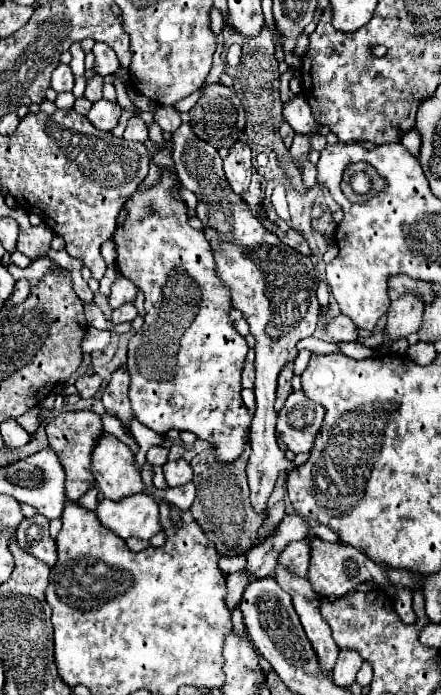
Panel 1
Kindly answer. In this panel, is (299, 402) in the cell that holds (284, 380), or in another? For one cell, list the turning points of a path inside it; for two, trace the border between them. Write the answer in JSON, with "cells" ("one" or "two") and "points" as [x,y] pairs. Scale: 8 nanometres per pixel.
{"cells":"two","points":[[278,412],[281,411],[281,409],[283,409],[284,404],[287,402],[288,396],[294,391]]}

